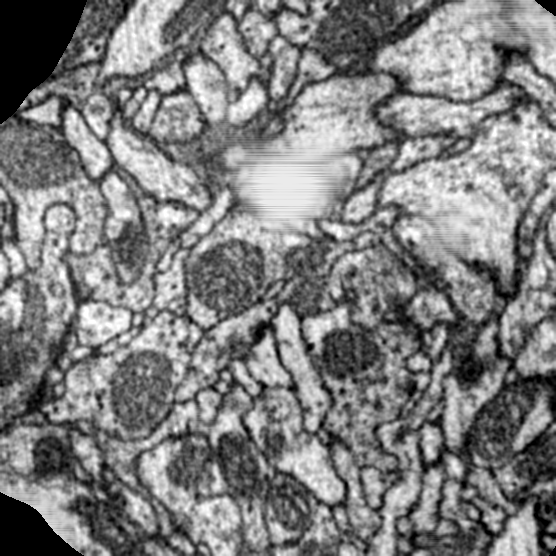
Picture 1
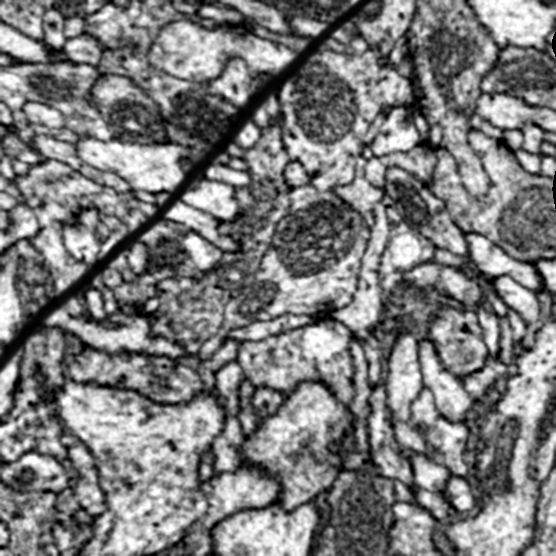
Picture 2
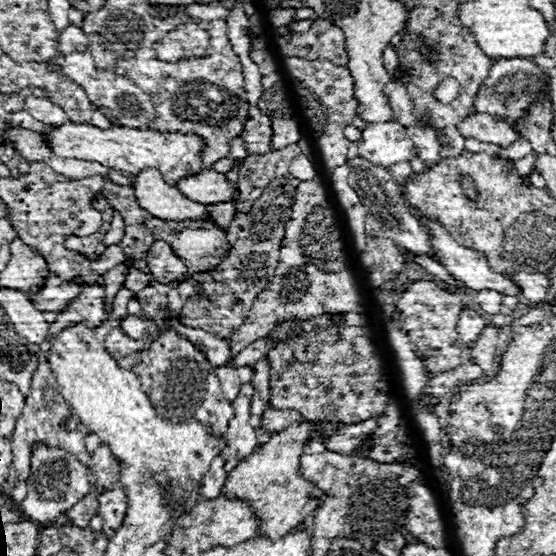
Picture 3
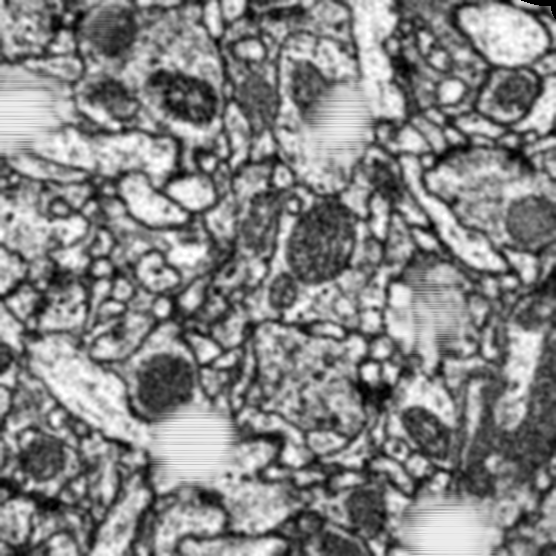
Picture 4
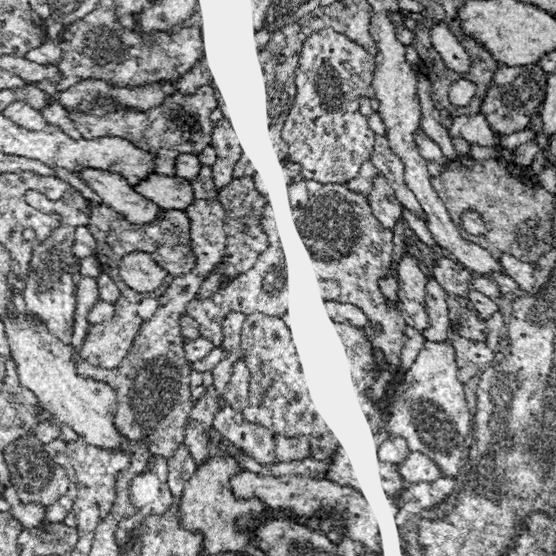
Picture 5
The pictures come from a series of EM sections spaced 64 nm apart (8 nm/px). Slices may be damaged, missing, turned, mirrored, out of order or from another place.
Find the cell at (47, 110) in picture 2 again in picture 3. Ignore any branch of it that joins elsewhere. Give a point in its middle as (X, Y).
(45, 112)

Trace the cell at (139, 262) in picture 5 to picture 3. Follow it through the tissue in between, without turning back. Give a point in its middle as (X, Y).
(166, 267)

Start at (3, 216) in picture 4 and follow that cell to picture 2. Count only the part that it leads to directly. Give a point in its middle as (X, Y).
(58, 185)

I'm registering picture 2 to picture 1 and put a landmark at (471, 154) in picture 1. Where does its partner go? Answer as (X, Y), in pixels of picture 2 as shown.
(191, 472)

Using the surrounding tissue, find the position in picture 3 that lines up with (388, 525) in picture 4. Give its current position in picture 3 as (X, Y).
(402, 521)

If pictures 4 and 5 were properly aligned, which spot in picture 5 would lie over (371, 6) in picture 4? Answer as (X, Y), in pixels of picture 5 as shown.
(389, 2)

